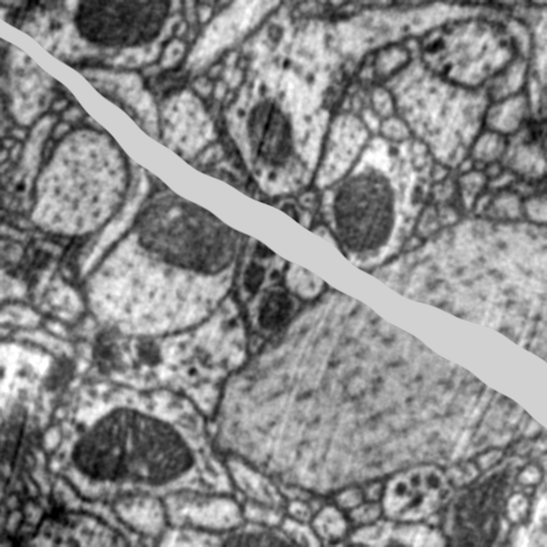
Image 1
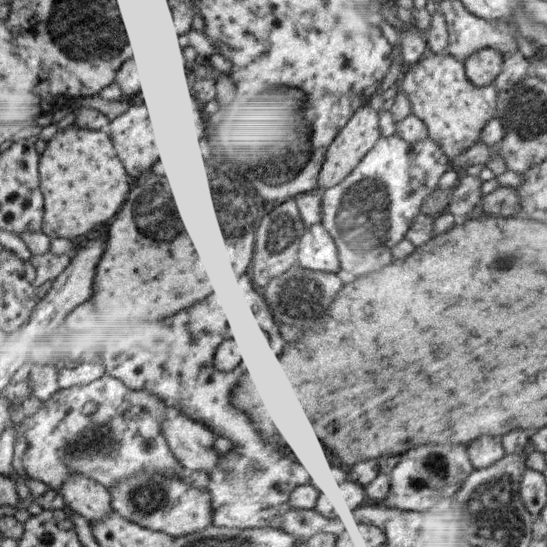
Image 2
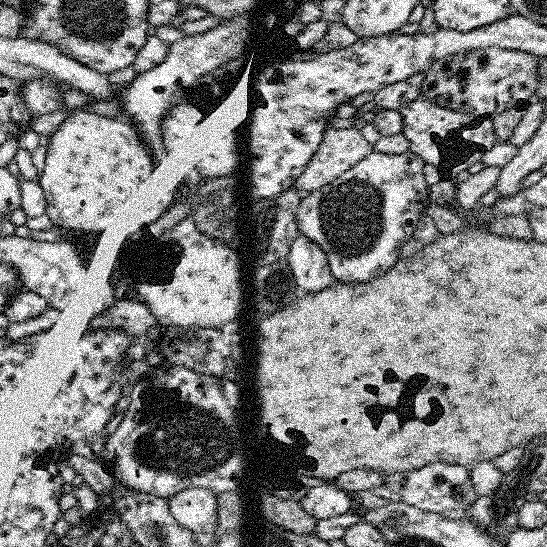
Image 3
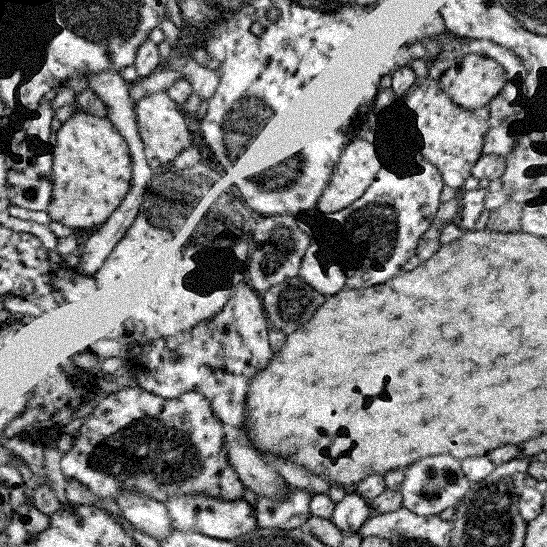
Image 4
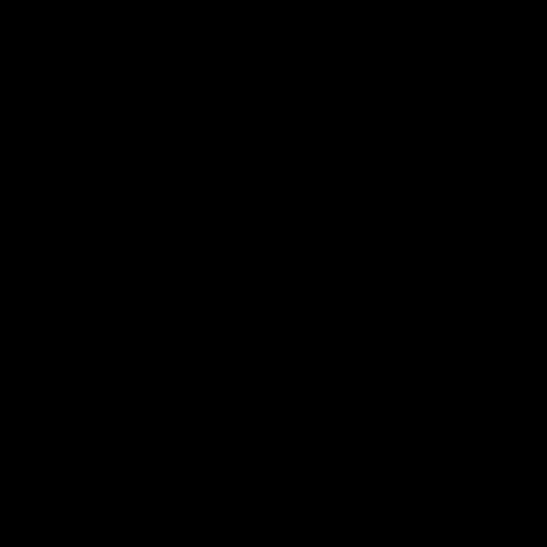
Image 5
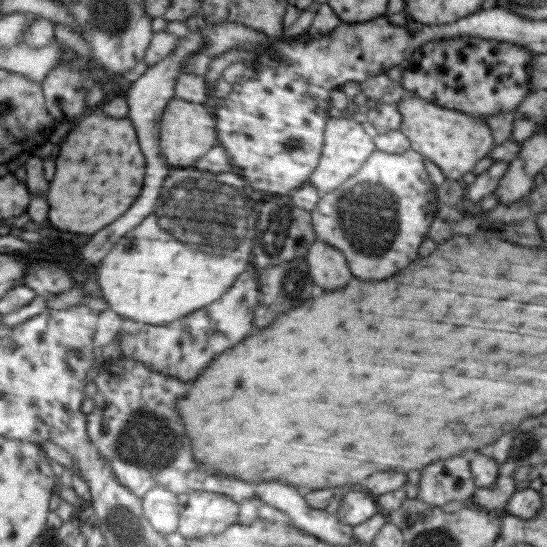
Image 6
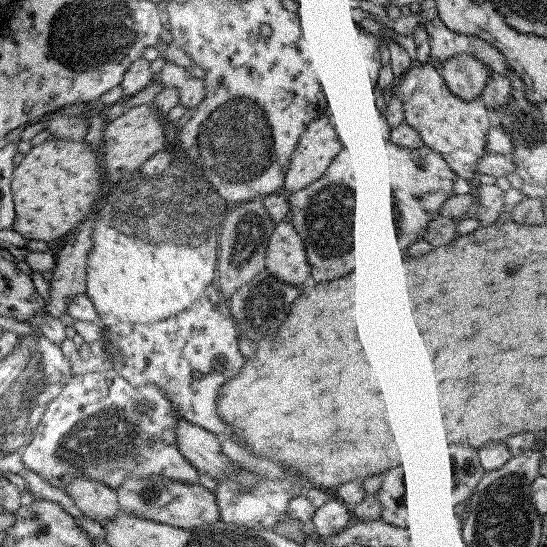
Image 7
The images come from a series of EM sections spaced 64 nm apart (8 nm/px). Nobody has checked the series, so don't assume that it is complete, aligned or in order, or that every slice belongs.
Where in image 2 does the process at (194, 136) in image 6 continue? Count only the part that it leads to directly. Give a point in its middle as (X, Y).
(137, 138)

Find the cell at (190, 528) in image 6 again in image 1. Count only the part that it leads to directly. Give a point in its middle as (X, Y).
(183, 510)

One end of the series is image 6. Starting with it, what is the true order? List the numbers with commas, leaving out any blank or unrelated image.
6, 3, 1, 4, 7, 2

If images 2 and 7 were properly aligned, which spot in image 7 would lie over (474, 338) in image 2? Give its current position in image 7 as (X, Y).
(480, 339)

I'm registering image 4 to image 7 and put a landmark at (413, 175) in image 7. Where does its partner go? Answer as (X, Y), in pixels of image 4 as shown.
(411, 191)

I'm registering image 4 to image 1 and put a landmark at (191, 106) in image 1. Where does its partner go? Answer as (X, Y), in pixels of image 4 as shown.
(169, 113)

